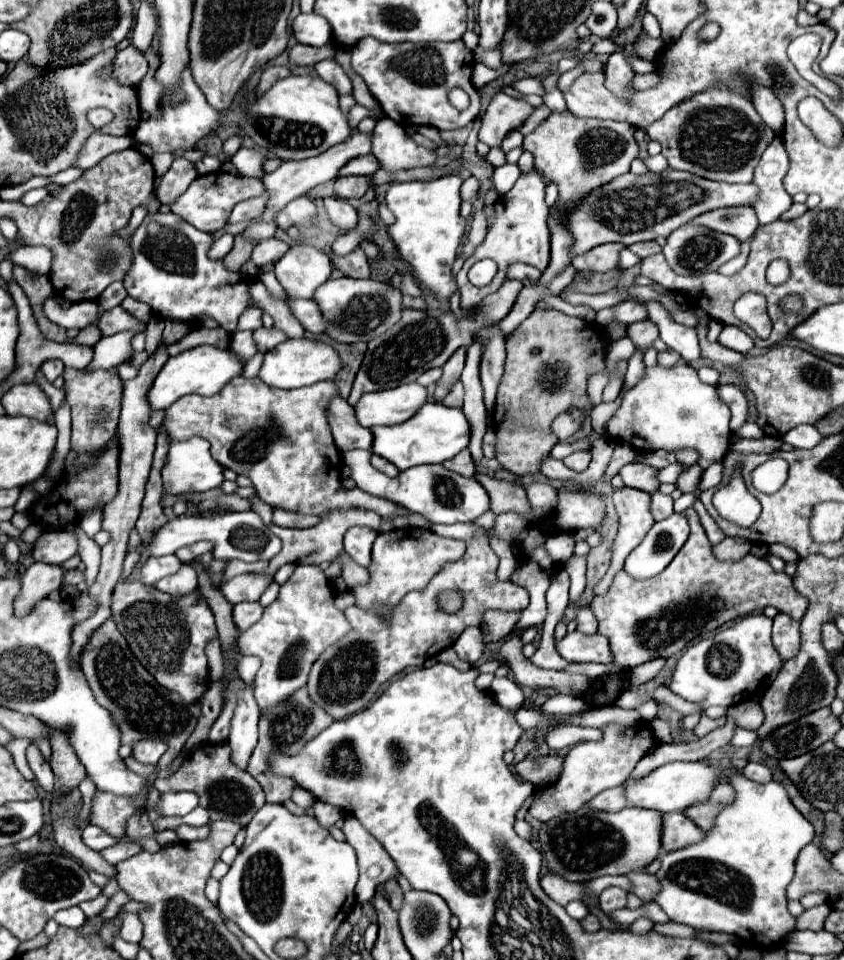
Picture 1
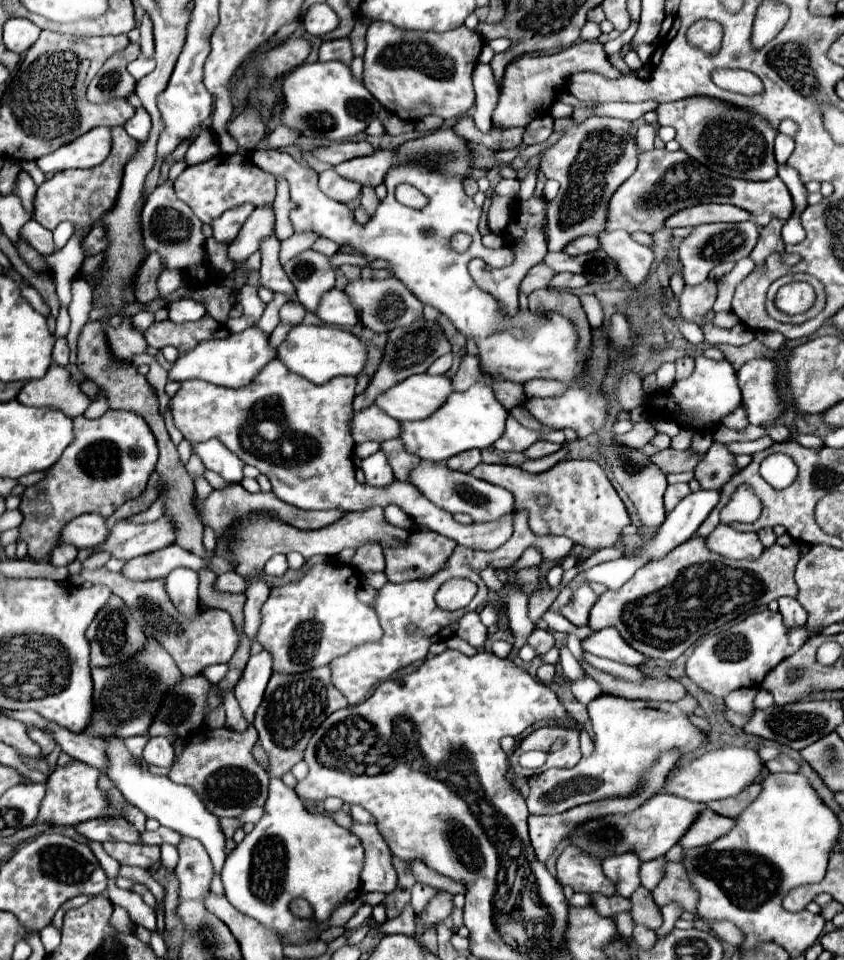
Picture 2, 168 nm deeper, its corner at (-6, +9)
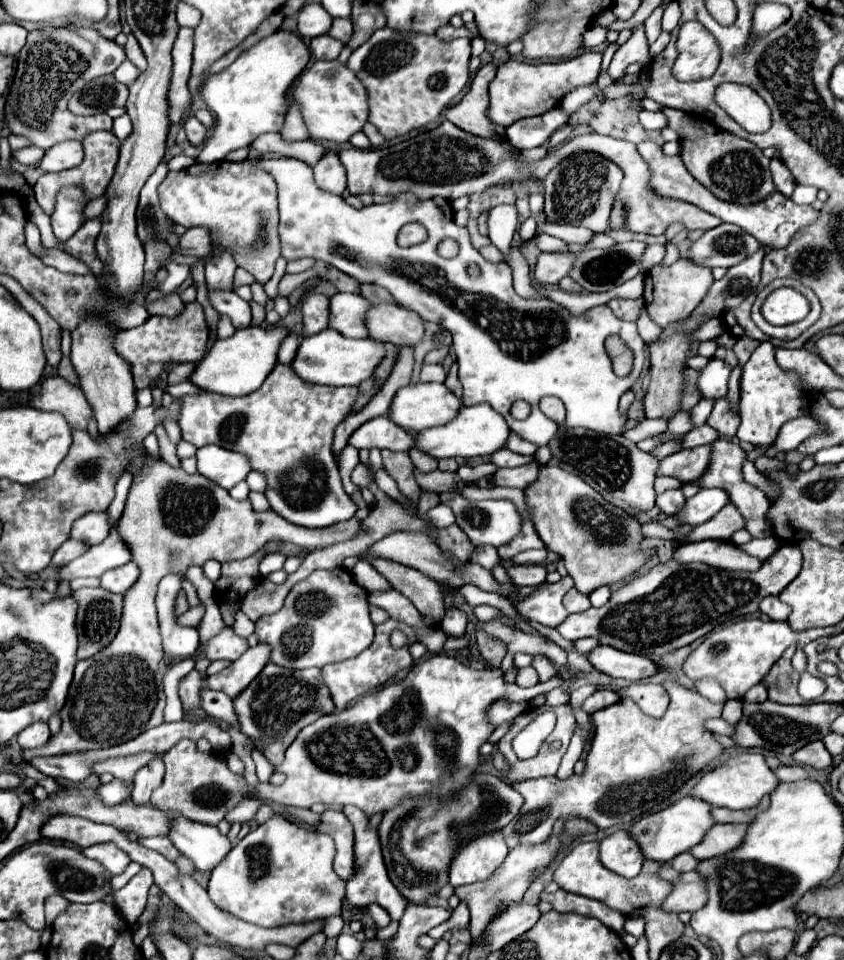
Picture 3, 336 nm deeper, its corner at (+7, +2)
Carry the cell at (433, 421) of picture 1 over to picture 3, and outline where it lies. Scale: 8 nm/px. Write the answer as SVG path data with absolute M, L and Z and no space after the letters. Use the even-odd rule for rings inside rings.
M478 403L472 407L462 405L456 419L452 419L446 425L430 427L424 431L418 431L414 437L414 447L434 459L448 459L448 457L478 457L478 455L492 455L500 447L504 447L506 439L510 435L510 427L506 425L504 417L496 413L488 403Z

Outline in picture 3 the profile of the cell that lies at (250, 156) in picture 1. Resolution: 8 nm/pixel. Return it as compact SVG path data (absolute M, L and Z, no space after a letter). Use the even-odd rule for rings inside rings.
M296 103L290 105L280 135L282 135L284 141L302 141L302 139L308 139L308 131L304 127L304 121L300 117L300 111L298 111Z

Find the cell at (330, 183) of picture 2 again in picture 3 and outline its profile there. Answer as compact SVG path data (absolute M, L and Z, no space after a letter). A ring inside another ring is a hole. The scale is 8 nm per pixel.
M328 151L314 167L314 181L320 189L332 195L342 195L346 189L346 171L338 161L336 151Z

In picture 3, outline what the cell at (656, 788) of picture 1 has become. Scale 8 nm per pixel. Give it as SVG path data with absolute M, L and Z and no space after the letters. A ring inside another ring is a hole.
M742 753L734 755L716 769L702 775L702 779L690 789L690 797L704 799L714 807L728 807L728 809L750 809L756 807L762 795L768 795L778 785L778 779L764 763L764 757L758 753Z

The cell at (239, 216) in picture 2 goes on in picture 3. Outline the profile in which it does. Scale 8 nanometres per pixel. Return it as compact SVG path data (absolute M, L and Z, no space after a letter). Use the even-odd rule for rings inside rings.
M192 227L180 237L180 251L184 255L208 255L212 253L212 235L208 235L208 227Z

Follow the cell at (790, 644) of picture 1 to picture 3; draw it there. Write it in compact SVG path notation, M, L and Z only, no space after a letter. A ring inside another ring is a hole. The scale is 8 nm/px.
M766 597L766 599L762 599L760 611L766 613L774 621L786 621L788 615L790 615L790 607L784 605L784 603L780 603L778 597Z

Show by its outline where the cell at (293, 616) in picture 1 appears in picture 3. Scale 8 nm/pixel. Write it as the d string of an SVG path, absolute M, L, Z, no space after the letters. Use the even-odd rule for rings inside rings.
M318 569L290 589L278 613L262 615L256 621L256 635L258 643L268 643L272 647L270 663L288 669L324 667L356 657L374 641L366 591L352 581L346 569Z

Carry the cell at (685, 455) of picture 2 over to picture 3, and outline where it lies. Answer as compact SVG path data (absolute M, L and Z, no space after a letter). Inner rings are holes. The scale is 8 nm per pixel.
M702 445L702 447L694 447L694 449L682 449L678 453L672 453L664 459L660 459L658 471L656 475L662 477L676 477L682 483L688 483L692 479L698 479L706 467L708 467L708 459L710 459L710 447Z

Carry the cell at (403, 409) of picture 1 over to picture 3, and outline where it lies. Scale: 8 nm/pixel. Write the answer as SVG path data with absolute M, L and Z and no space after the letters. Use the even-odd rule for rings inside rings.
M410 383L402 387L392 399L392 405L388 409L388 419L406 431L408 429L422 431L428 427L444 425L450 419L454 419L458 413L458 407L460 407L460 399L444 383L416 383L416 385Z

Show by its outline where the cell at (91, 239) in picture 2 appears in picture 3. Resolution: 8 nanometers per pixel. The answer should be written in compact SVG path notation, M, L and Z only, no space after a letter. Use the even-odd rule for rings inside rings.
M44 247L44 251L40 251L38 257L40 257L40 261L44 265L52 265L52 267L64 271L64 273L76 273L76 275L88 275L88 273L92 273L86 263L78 261L76 257L68 255L62 249L46 249Z

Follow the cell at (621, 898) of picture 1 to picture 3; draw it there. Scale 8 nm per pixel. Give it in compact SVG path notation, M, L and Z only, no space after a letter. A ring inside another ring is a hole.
M616 831L600 843L600 863L616 875L624 875L626 879L636 877L642 861L636 841L626 831Z

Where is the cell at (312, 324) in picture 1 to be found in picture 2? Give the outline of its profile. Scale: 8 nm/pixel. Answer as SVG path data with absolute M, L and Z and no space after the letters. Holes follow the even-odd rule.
M337 288L325 292L315 314L325 324L335 324L335 326L345 326L345 328L353 328L359 322L357 308L349 300L349 296Z

